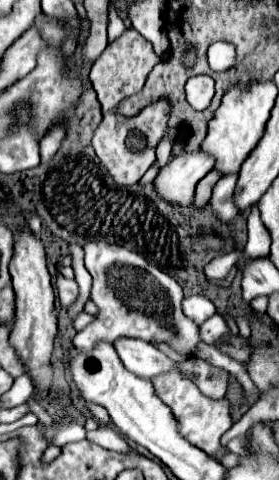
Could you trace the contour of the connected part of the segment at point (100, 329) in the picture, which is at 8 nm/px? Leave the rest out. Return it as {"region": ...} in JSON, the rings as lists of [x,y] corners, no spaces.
{"region":[[[92,240],[84,246],[84,264],[92,276],[90,298],[98,308],[94,320],[74,336],[74,346],[88,352],[96,342],[114,342],[116,338],[140,338],[144,342],[168,342],[178,354],[190,356],[200,342],[198,326],[182,314],[182,288],[174,278],[164,274],[158,266],[150,264],[138,252]]]}

